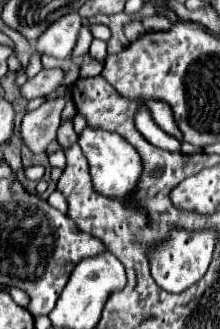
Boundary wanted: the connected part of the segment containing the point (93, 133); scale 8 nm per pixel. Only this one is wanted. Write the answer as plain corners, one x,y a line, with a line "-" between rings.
85,126
83,132
77,138
77,144
81,146
85,158
89,160
93,186
99,194
123,200
135,188
135,184
141,176
141,170
143,170
141,168
141,158
137,154
137,150
129,142
125,142
125,138
121,138
121,134
97,130
93,126

